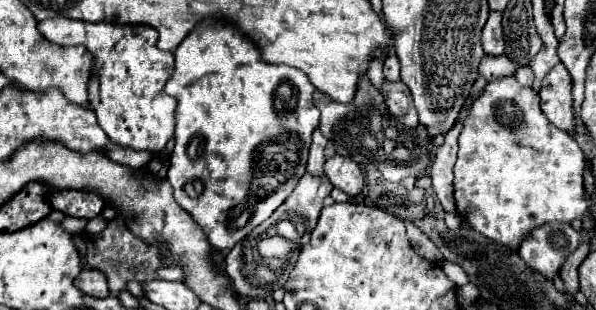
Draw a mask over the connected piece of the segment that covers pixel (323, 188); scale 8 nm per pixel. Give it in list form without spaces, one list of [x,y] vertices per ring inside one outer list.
[[[306,172],[300,179],[294,191],[286,199],[286,205],[280,205],[266,223],[258,225],[258,229],[252,231],[250,239],[256,239],[258,235],[266,233],[276,221],[288,219],[296,227],[302,227],[298,245],[306,245],[310,241],[310,233],[318,223],[320,211],[322,211],[322,201],[324,197],[330,195],[333,186],[325,175],[314,177]]]

